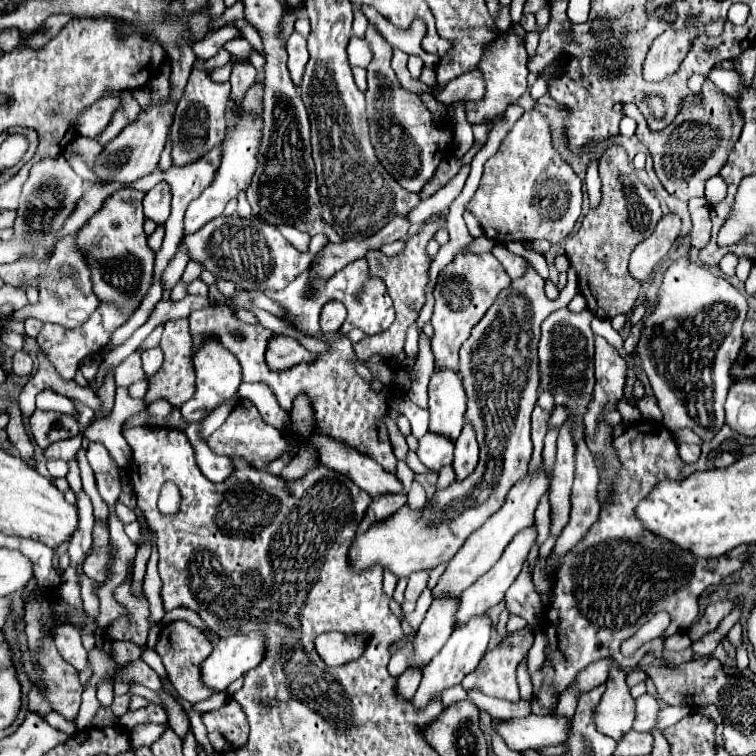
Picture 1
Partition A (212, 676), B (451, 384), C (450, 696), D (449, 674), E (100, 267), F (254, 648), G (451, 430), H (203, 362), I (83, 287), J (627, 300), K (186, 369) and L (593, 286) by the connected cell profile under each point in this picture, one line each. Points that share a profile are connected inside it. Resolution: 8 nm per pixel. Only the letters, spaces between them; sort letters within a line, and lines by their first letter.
A F
B G
C
D
E
H
I
J L
K

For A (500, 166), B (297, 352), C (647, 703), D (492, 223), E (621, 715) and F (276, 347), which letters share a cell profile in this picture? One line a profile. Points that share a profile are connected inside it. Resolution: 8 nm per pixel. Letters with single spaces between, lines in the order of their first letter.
A D
B F
C
E

